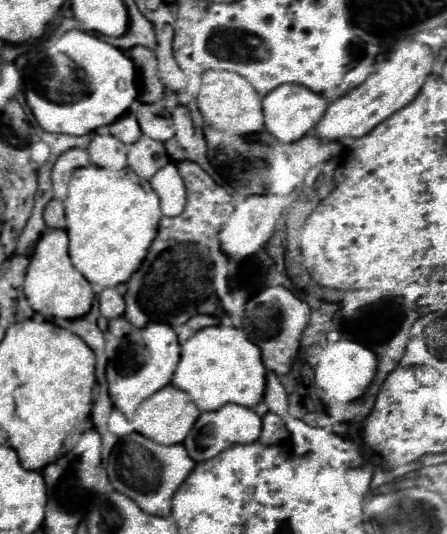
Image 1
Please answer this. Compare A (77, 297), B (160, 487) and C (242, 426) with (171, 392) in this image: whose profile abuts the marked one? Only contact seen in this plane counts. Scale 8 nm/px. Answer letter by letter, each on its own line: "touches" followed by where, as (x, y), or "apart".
A: apart
B: touches (153, 439)
C: touches (191, 427)

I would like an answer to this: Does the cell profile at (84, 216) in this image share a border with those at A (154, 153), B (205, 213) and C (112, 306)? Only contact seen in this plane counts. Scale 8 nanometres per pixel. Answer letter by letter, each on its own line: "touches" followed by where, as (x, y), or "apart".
A: touches (133, 170)
B: touches (144, 254)
C: touches (107, 286)

